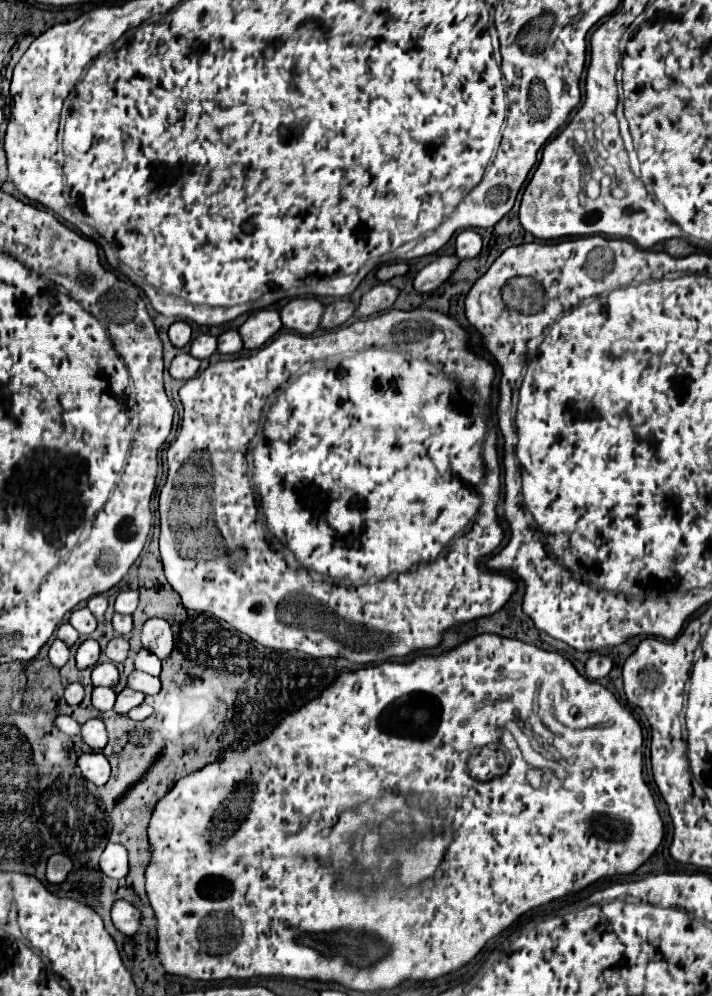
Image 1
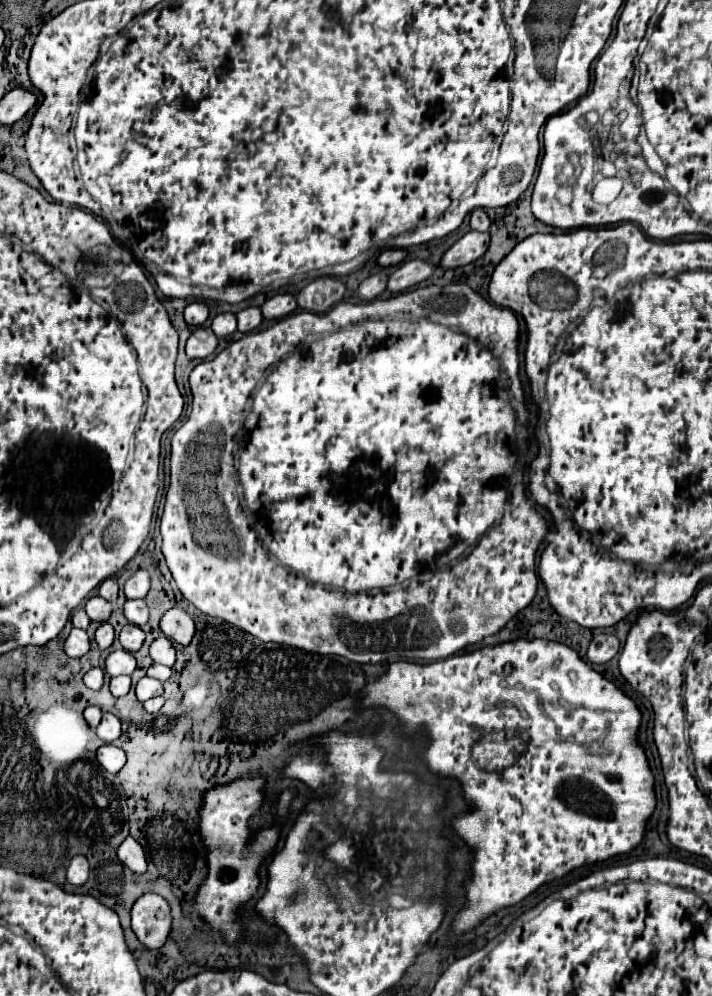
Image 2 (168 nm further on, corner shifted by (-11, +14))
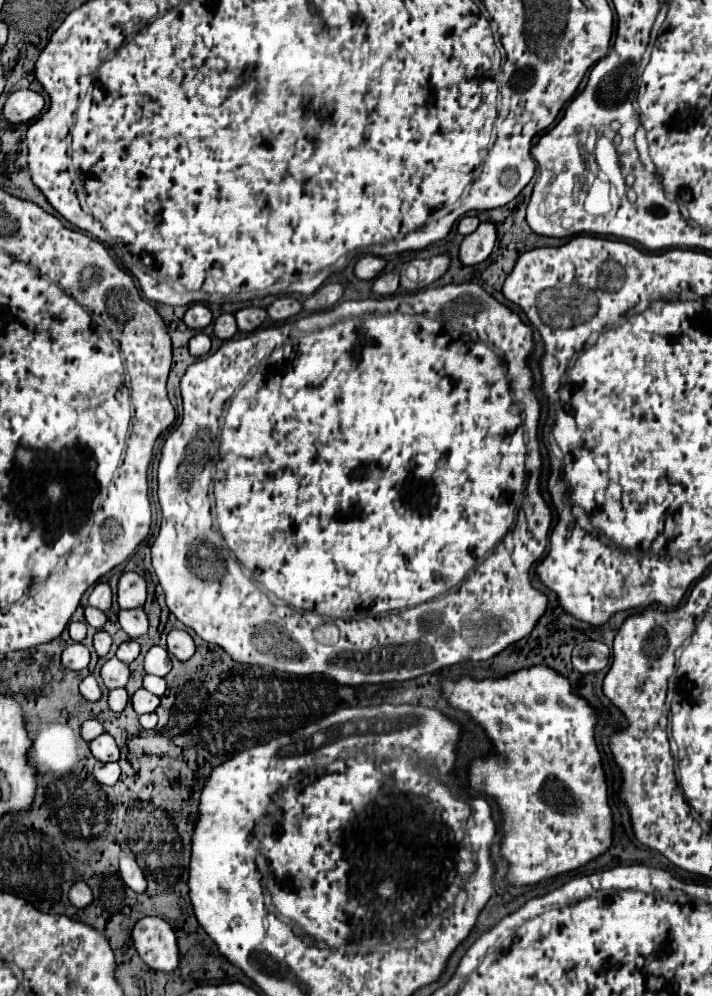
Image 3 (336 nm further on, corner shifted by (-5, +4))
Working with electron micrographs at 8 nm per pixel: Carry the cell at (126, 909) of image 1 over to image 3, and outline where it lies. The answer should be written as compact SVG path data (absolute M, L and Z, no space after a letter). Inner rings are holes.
M144 916L132 928L134 948L154 970L172 972L178 966L178 946L174 930L160 916Z

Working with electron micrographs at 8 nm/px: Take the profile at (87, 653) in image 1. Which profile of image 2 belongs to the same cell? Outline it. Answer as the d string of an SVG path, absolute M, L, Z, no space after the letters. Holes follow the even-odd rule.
M104 622L104 624L96 630L96 642L98 642L100 650L106 650L106 648L114 642L114 628L112 628L112 624Z

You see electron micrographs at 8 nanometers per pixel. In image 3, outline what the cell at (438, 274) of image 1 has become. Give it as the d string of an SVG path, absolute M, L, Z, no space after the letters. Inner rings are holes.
M482 222L476 232L468 234L462 240L458 260L464 266L480 264L482 260L486 260L490 256L492 248L494 248L494 242L496 242L496 226L492 222Z

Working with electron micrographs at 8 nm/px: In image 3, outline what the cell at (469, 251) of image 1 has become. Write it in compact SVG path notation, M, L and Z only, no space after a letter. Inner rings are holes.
M464 216L464 218L460 220L460 224L458 224L458 232L460 232L462 236L468 236L468 234L472 234L472 232L478 228L478 224L480 224L480 220L478 220L476 216Z

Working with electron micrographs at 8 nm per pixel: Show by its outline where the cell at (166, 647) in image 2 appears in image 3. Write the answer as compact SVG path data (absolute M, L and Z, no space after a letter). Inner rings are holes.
M152 646L144 658L144 670L146 670L146 674L166 676L172 670L172 660L170 660L168 652L160 646Z

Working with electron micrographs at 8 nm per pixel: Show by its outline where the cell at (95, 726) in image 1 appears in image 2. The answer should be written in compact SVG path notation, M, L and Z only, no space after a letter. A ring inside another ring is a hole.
M104 714L102 716L102 722L98 724L98 728L96 728L96 734L98 734L98 738L100 740L104 740L104 742L114 742L114 740L118 740L120 738L120 720L114 716L114 714Z

